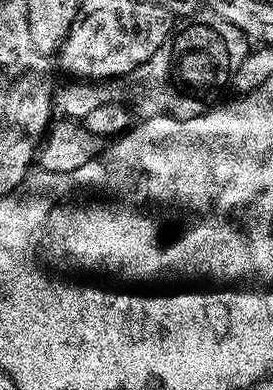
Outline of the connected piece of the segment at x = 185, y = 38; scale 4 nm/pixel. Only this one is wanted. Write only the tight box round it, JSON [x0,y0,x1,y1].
[53,16,249,119]

